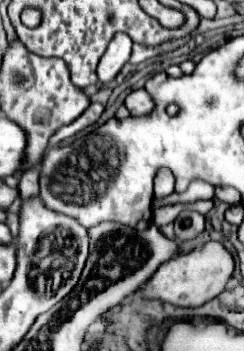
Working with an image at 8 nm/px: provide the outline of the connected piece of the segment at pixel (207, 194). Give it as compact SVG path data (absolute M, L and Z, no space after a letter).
M194 180L186 192L178 194L170 194L166 198L156 198L154 200L154 210L156 208L162 208L162 206L170 206L170 204L176 204L176 202L196 202L196 200L204 200L204 198L212 198L214 196L214 188L208 184L208 182L200 182L200 180Z

